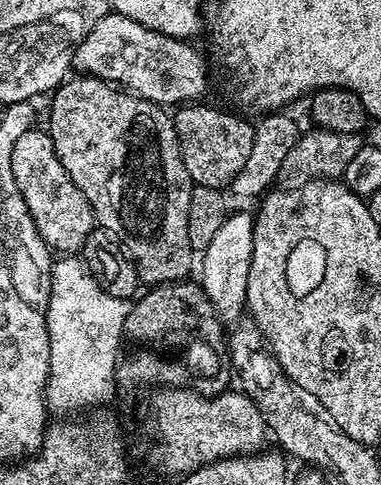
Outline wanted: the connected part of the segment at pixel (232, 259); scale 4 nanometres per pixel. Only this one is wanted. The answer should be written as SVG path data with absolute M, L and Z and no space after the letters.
M227 213L224 224L216 231L212 244L201 255L200 285L209 296L212 305L223 319L238 320L247 309L246 293L248 292L248 272L252 264L252 248L254 247L254 214Z

